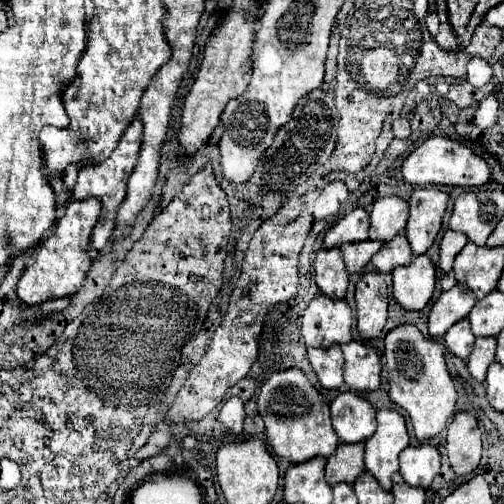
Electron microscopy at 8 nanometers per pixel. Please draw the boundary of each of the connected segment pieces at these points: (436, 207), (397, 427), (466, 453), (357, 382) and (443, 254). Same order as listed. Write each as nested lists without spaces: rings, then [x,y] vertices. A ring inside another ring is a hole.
[[[418,188],[410,198],[410,218],[406,224],[406,238],[412,252],[424,254],[436,240],[442,218],[448,208],[448,194],[436,188]]]
[[[396,410],[376,412],[378,428],[366,440],[366,470],[376,476],[384,490],[392,488],[392,474],[398,472],[398,456],[408,446],[404,416]]]
[[[458,412],[454,420],[448,424],[448,460],[452,470],[458,476],[466,476],[478,470],[480,454],[482,454],[482,440],[480,428],[472,414]]]
[[[346,342],[342,346],[346,364],[344,364],[344,382],[358,392],[376,390],[380,386],[380,356],[376,348],[364,342]]]
[[[446,230],[440,242],[440,268],[444,274],[452,272],[452,264],[456,254],[468,244],[466,234],[462,232],[454,232],[454,230]]]

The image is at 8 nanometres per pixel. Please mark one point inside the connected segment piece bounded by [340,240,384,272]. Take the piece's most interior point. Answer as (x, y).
(357, 255)

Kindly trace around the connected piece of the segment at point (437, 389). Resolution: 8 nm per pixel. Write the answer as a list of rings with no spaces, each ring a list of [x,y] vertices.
[[[400,324],[392,328],[386,334],[384,342],[386,342],[386,366],[390,372],[390,382],[388,382],[390,400],[408,412],[416,438],[424,442],[440,434],[448,418],[454,414],[456,388],[446,368],[444,346],[434,338],[424,338],[422,332],[412,324]]]

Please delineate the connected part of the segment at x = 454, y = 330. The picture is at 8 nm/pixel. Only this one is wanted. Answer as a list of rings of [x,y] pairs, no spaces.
[[[464,318],[460,322],[456,322],[446,334],[444,334],[444,344],[448,346],[448,350],[458,356],[458,358],[468,358],[474,346],[474,334],[470,330],[470,322]]]

